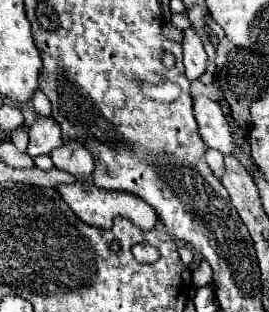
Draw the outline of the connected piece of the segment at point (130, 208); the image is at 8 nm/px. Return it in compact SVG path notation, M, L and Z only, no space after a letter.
M76 182L76 184L66 184L66 186L56 186L56 190L62 194L64 202L70 206L70 210L74 210L74 214L90 224L90 226L98 226L98 228L110 228L116 216L128 218L130 222L134 222L136 226L140 226L142 230L152 230L158 222L156 212L146 206L146 202L142 202L142 198L134 196L134 194L126 194L126 192L112 192L112 190L102 190L96 188L90 182Z

